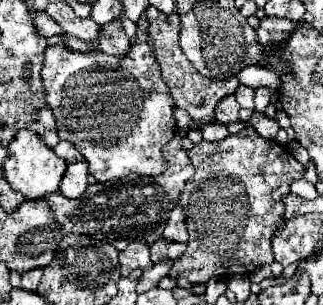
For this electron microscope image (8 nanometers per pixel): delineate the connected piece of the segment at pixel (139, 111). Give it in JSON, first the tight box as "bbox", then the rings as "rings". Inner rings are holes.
{"bbox":[42,16,176,182],"rings":[[[146,16],[138,20],[138,44],[126,56],[108,56],[104,52],[74,52],[64,44],[48,46],[44,52],[42,82],[46,90],[46,102],[56,116],[60,140],[72,142],[90,166],[90,174],[98,182],[122,178],[130,172],[144,176],[158,176],[166,170],[162,162],[162,146],[170,142],[176,132],[174,100],[170,100],[168,86],[162,82],[154,54],[146,44]]]}

